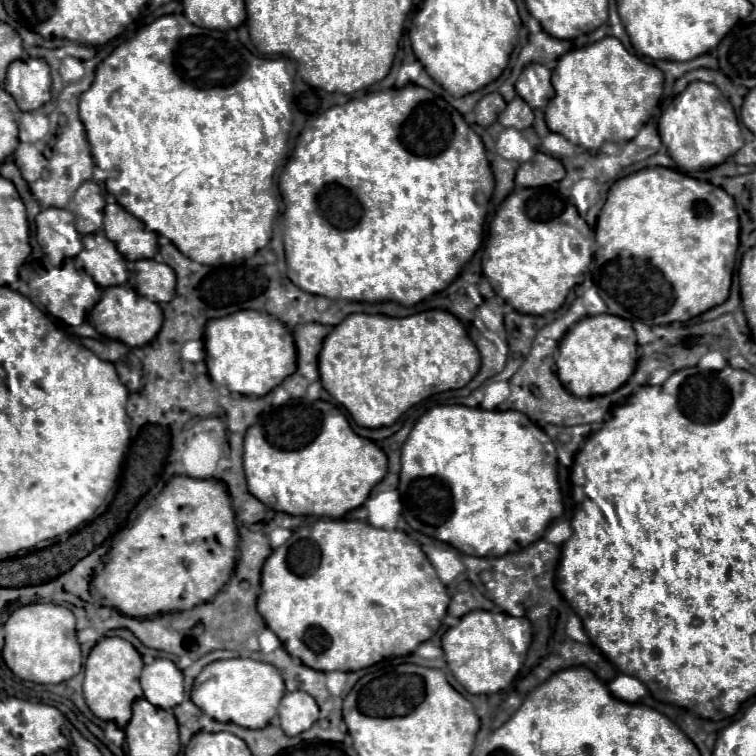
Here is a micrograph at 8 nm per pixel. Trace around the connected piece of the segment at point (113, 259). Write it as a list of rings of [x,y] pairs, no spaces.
[[[85,235],[83,237],[83,251],[74,259],[75,267],[87,271],[99,287],[123,285],[127,281],[127,267],[121,253],[113,241],[105,235]]]

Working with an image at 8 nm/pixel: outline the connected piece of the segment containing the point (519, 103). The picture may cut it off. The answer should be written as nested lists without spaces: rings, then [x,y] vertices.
[[[515,97],[511,103],[507,103],[507,109],[499,113],[499,123],[503,127],[513,127],[517,131],[523,131],[533,125],[533,109],[521,97]]]

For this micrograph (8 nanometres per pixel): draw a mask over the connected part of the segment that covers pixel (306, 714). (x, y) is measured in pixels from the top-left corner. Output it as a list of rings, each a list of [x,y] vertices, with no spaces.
[[[305,691],[285,693],[279,703],[279,721],[285,735],[299,735],[307,731],[319,717],[315,699]]]

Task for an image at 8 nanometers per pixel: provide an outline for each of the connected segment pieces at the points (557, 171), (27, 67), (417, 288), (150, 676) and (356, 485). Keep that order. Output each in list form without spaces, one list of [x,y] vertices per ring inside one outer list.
[[[535,153],[533,159],[519,165],[515,183],[519,187],[543,187],[543,185],[553,185],[563,177],[565,169],[559,159],[545,153]]]
[[[43,59],[13,61],[3,83],[21,111],[35,111],[51,99],[49,65]]]
[[[407,85],[403,89],[391,91],[367,92],[361,97],[350,99],[345,105],[335,105],[327,111],[310,117],[301,131],[295,151],[289,157],[281,177],[279,191],[285,203],[285,261],[287,275],[291,275],[293,283],[313,295],[323,295],[327,299],[347,299],[347,301],[395,301],[401,305],[415,305],[427,295],[439,293],[447,289],[453,279],[461,273],[467,261],[477,253],[483,241],[483,223],[487,215],[487,205],[493,192],[493,173],[481,137],[467,127],[459,113],[433,91]]]
[[[159,657],[145,665],[141,671],[141,687],[145,699],[161,709],[173,709],[185,699],[183,673],[171,659]]]
[[[291,399],[289,403],[261,413],[259,421],[247,429],[243,467],[249,493],[275,511],[289,515],[319,515],[337,519],[365,503],[371,489],[387,473],[387,455],[369,439],[359,437],[347,417],[327,401]]]

